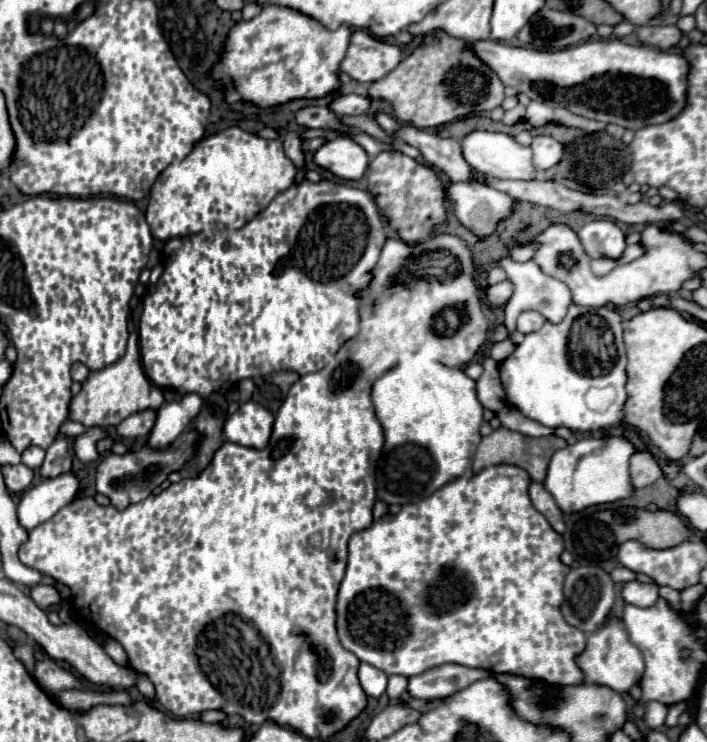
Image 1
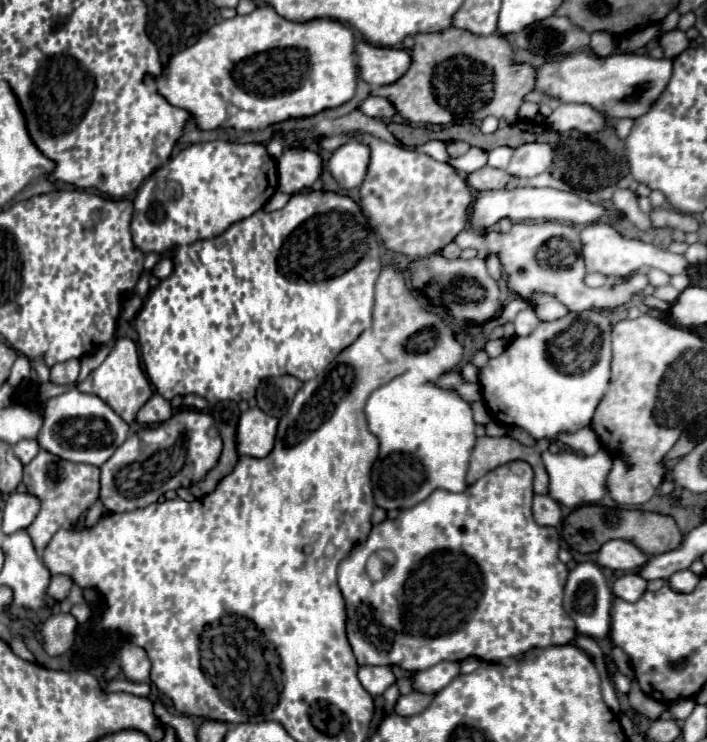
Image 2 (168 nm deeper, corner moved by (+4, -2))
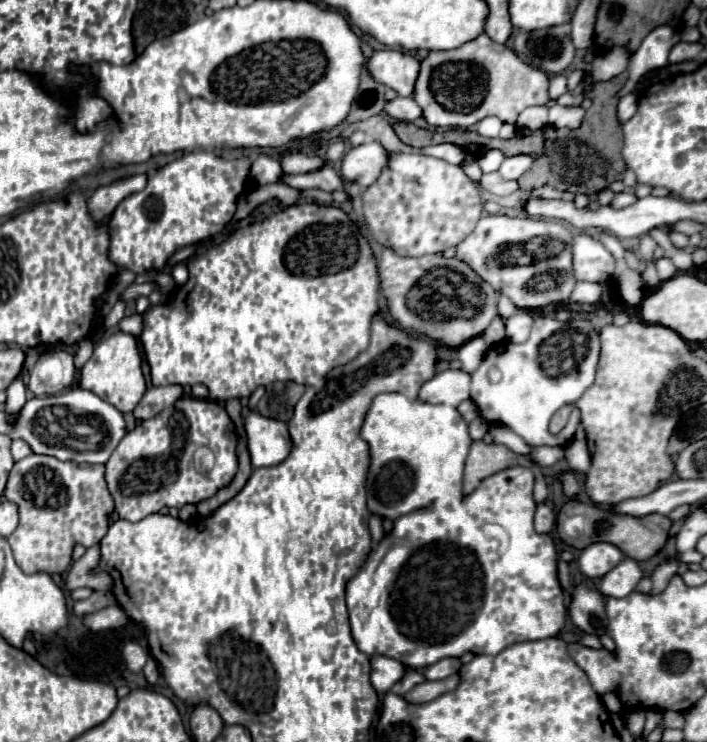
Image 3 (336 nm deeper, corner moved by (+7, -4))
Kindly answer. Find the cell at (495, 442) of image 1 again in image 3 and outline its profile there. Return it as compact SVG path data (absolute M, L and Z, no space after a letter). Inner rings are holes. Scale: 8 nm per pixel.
M475 440L471 444L469 456L467 456L467 472L463 480L463 494L471 494L479 482L499 470L505 470L509 466L527 466L535 474L535 502L543 502L547 498L547 482L539 466L529 458L511 452L503 444L485 444L483 440Z

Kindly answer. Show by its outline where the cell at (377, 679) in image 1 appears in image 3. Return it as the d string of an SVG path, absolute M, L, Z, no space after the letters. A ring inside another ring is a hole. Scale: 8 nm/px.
M375 656L371 660L371 684L377 694L385 694L391 690L391 686L401 680L405 672L405 666L393 658L387 656Z

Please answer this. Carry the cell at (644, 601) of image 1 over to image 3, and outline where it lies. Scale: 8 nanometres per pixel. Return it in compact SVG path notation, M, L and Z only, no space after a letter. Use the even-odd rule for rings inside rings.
M625 558L621 564L617 564L611 572L607 572L603 576L603 582L601 582L601 592L605 596L613 596L613 598L625 598L629 596L637 582L643 578L643 572L641 568L637 566L635 560L631 558Z

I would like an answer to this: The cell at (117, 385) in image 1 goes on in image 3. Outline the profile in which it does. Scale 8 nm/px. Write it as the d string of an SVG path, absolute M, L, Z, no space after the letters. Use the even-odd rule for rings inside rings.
M117 332L117 334L111 334L109 338L105 338L103 342L99 342L93 350L91 360L81 370L79 388L97 394L99 398L113 404L123 414L131 412L145 394L145 378L141 372L141 358L139 358L139 348L137 348L135 336Z

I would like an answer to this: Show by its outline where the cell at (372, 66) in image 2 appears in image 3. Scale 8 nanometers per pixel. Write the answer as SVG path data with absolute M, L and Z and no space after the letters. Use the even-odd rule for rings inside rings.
M381 50L373 52L365 68L375 82L395 90L399 96L411 96L419 74L419 58L409 52Z

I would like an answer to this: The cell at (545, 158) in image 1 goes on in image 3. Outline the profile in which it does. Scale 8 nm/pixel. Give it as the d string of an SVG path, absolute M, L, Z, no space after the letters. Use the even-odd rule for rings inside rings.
M517 154L517 156L507 156L501 164L501 176L505 180L517 180L523 176L529 168L533 166L533 156L529 154Z

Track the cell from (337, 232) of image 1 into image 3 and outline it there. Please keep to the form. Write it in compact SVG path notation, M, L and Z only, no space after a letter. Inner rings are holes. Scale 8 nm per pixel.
M317 202L293 204L261 222L243 226L243 228L235 230L221 244L215 244L215 246L207 248L207 252L203 252L201 256L191 258L187 262L187 270L189 270L189 280L183 286L175 288L175 292L169 296L167 302L155 304L143 314L143 332L141 332L139 340L143 346L145 358L149 362L149 368L151 368L153 386L203 384L209 388L209 400L213 400L213 402L227 402L231 398L249 398L259 386L265 386L265 384L271 384L277 380L281 380L281 382L291 380L297 384L313 386L319 380L323 380L331 368L347 364L349 360L353 360L359 352L363 352L369 346L371 318L379 310L377 260L373 258L373 252L367 246L365 238L361 236L361 240L359 240L359 232L353 226L351 218L347 218L347 214L335 204L329 204L329 206L323 206Z

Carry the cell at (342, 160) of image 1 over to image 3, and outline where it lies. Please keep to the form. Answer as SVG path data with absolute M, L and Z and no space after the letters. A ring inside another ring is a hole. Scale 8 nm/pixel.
M379 142L359 144L345 154L341 164L341 178L367 188L377 180L381 168L387 164L387 158L389 154Z

